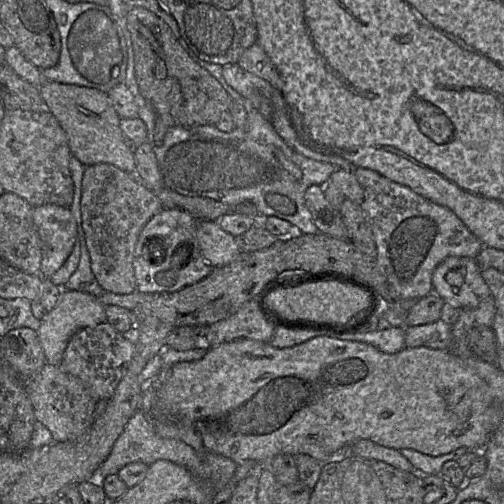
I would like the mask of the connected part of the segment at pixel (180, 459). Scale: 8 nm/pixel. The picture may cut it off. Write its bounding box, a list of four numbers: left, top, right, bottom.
[92,408,237,494]

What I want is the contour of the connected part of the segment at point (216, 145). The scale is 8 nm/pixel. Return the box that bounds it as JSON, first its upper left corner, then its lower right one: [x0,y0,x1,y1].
[125,44,338,233]

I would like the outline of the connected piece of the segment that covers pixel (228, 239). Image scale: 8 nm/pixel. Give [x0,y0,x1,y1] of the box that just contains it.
[197,221,241,268]

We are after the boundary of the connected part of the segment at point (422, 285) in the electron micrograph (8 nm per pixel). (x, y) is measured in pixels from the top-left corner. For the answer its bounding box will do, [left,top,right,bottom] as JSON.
[353,168,483,300]

